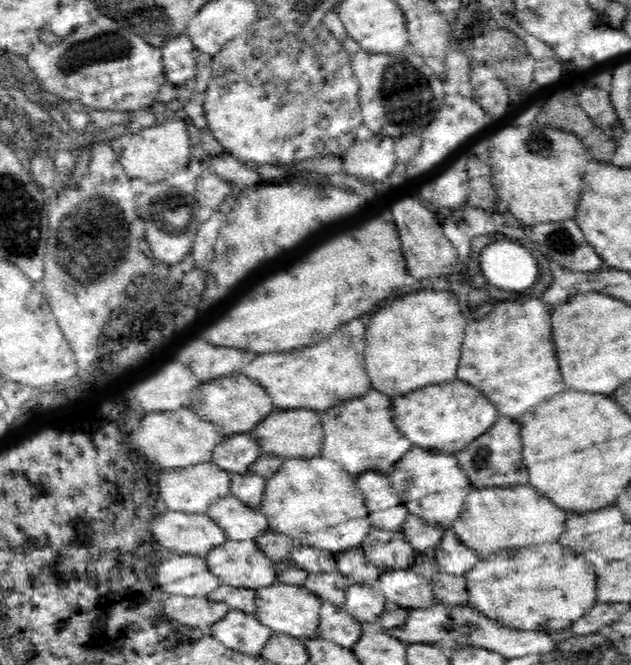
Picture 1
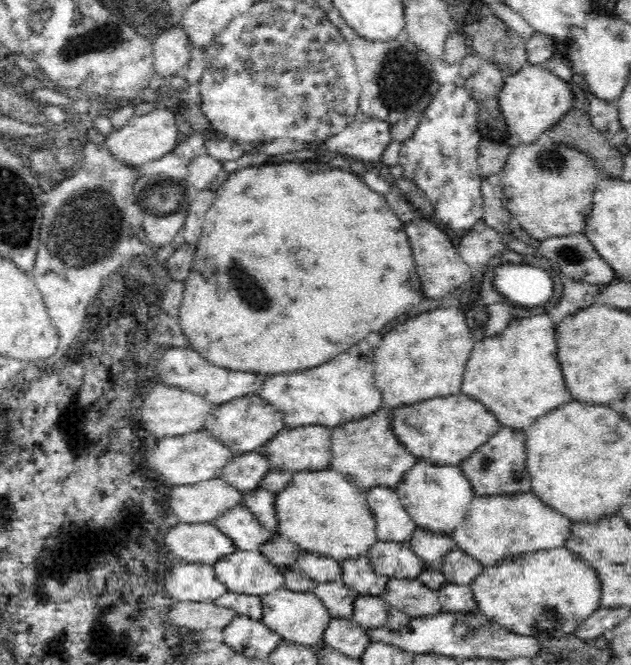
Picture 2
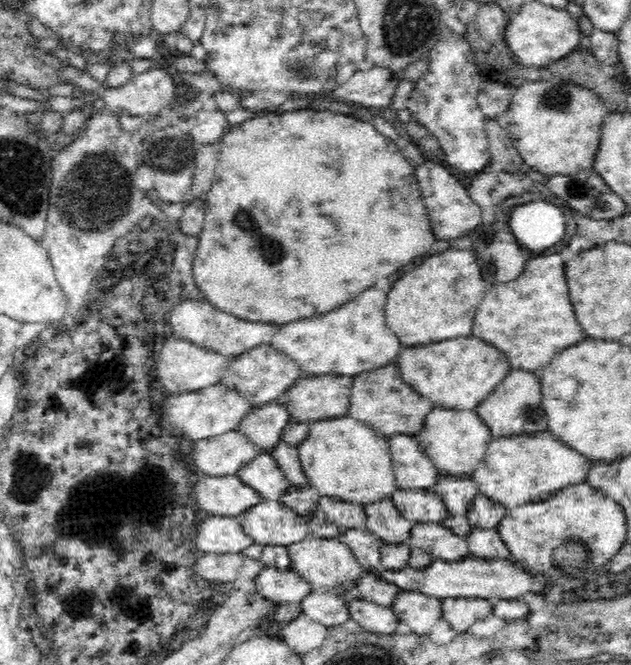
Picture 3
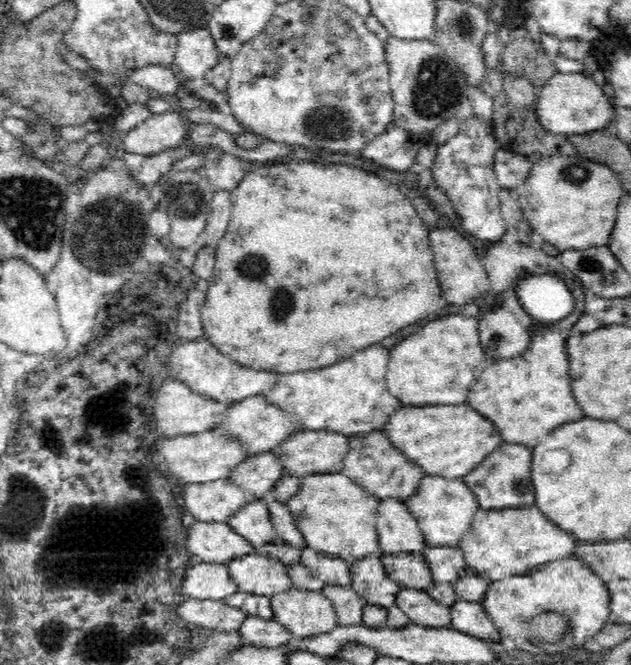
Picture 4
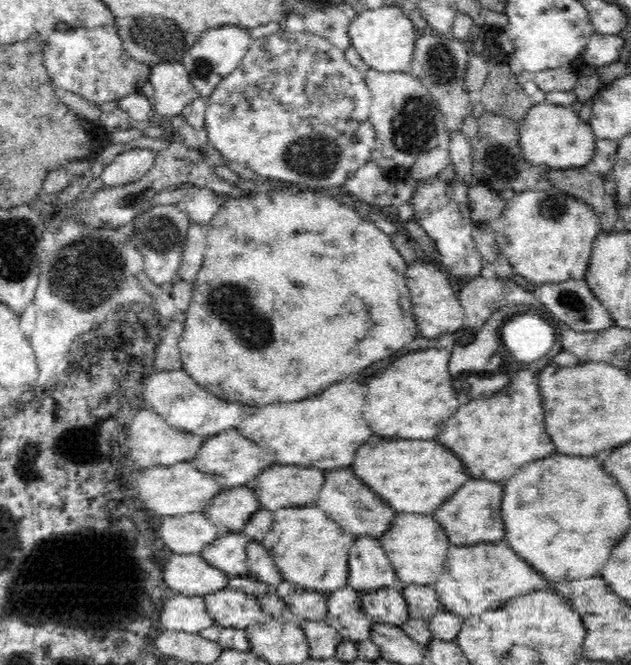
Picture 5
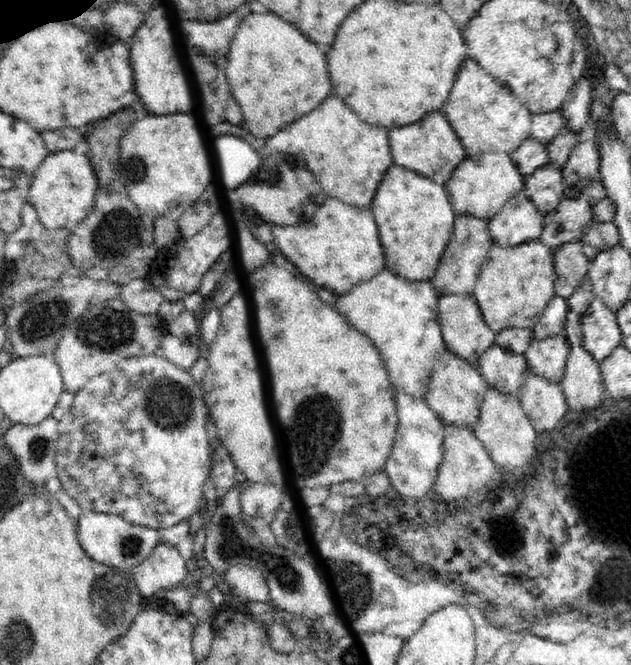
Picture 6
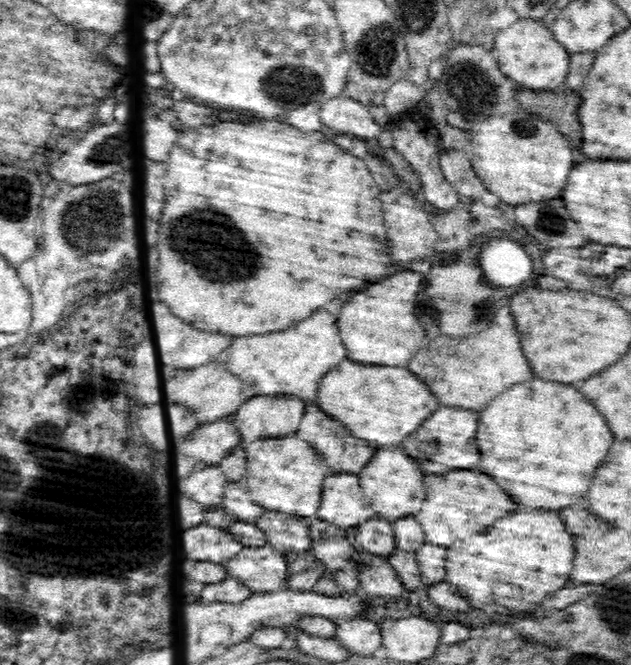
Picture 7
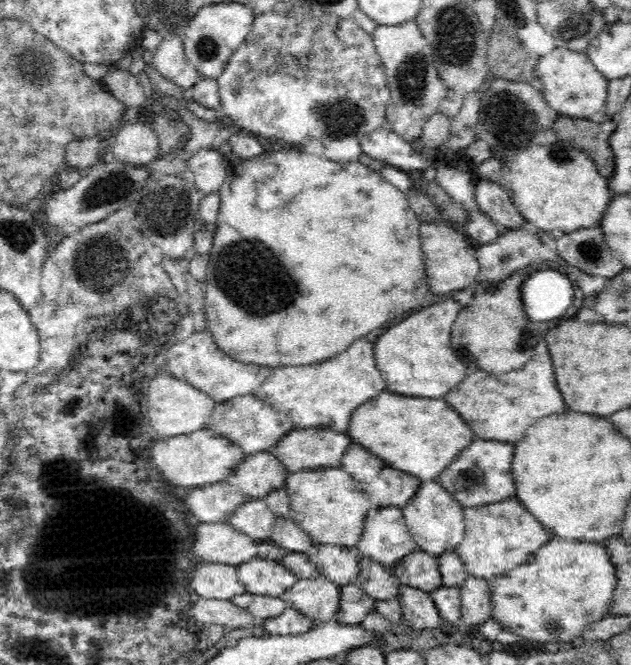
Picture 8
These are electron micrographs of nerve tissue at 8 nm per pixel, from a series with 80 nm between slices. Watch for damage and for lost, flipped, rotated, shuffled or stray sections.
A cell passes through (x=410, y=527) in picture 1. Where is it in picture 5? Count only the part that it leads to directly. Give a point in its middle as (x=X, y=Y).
(x=424, y=601)

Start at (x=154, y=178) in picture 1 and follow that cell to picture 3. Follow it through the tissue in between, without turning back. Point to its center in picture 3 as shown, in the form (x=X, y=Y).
(x=147, y=93)

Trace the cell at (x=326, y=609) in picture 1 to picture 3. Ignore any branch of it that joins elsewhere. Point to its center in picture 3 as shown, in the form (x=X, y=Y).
(x=370, y=586)

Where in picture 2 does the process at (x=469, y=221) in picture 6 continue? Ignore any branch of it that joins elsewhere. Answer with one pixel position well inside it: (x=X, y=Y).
(x=368, y=452)

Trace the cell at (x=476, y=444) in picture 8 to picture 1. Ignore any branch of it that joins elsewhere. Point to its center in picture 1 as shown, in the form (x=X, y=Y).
(x=496, y=460)

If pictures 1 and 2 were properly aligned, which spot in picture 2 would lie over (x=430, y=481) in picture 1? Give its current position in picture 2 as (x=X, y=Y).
(x=435, y=491)

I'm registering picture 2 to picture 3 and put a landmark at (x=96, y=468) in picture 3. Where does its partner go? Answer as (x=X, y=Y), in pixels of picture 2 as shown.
(x=76, y=509)

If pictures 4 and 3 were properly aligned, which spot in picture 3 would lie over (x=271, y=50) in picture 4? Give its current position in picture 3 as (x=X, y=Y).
(x=244, y=0)

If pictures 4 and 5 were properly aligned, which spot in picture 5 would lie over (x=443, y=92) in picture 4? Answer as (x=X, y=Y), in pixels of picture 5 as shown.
(x=418, y=127)

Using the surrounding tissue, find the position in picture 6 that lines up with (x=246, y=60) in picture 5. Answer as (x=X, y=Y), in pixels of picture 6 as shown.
(x=103, y=511)

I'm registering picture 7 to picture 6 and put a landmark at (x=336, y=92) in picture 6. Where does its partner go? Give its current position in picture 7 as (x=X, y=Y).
(x=534, y=378)

